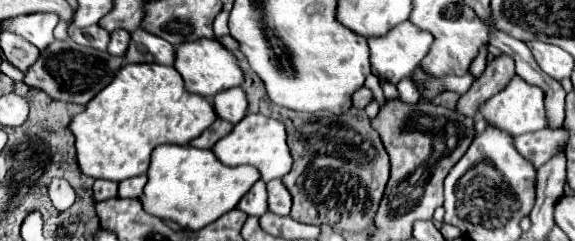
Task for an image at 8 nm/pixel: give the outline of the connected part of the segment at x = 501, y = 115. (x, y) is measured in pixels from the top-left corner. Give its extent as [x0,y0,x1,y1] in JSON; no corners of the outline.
[480,76,548,136]

